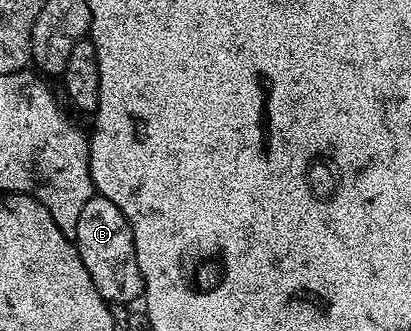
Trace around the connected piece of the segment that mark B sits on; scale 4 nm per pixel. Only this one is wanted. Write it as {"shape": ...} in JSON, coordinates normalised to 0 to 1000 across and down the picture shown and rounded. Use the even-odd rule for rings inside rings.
{"shape":[[[231,586],[224,601],[209,613],[204,634],[195,634],[195,671],[185,671],[178,728],[190,743],[190,764],[234,864],[234,876],[248,891],[248,903],[270,921],[307,918],[314,906],[326,906],[348,891],[350,861],[341,804],[331,792],[331,743],[321,719],[316,677],[302,659],[302,647],[273,610],[263,610],[248,592]]]}

